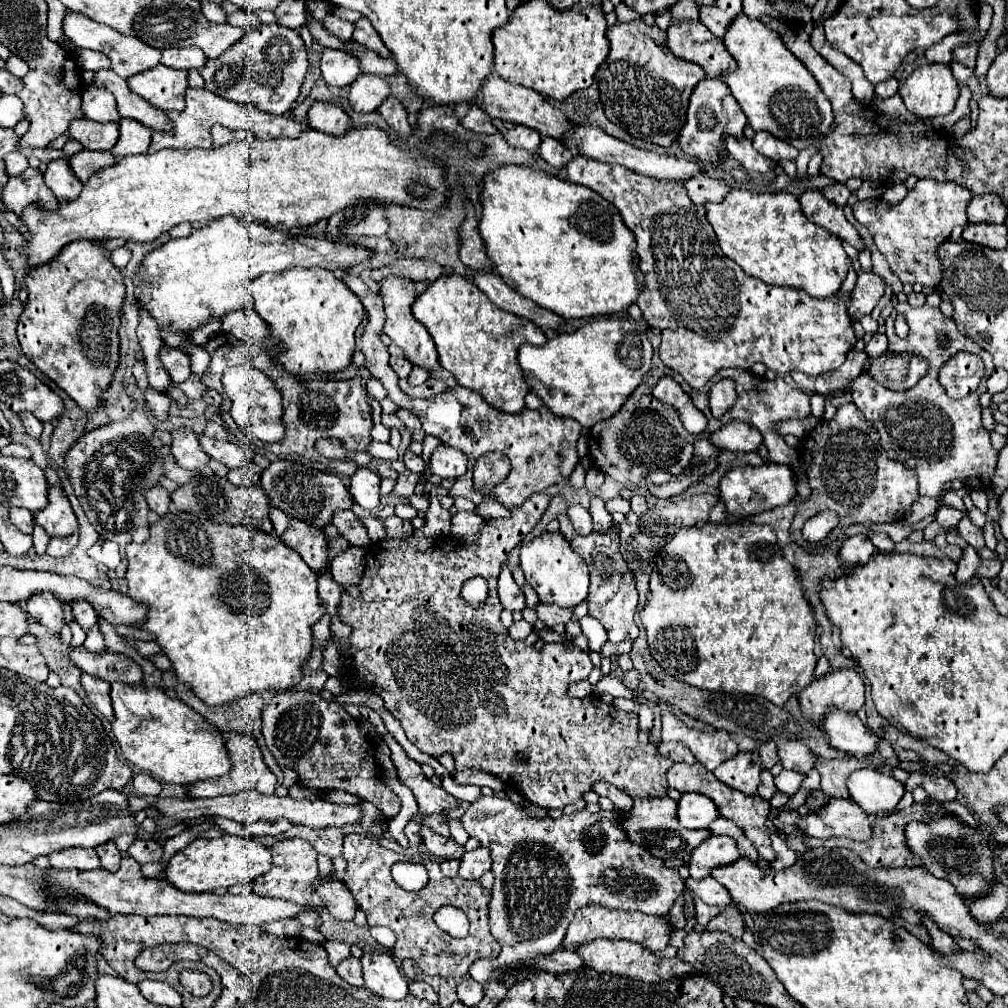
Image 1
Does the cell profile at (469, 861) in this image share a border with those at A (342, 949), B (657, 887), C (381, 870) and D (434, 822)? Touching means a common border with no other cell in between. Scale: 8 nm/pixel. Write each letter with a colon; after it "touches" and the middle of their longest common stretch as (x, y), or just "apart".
A: apart
B: touches (490, 854)
C: touches (467, 879)
D: apart

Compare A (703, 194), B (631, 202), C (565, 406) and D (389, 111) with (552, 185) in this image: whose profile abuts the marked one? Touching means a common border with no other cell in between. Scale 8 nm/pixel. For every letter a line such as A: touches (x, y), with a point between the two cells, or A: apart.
A: apart
B: touches (623, 222)
C: touches (605, 315)
D: apart

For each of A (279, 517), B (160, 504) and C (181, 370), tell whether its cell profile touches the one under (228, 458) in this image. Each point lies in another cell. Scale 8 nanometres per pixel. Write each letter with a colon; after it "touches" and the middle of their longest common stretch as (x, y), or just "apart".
A: apart
B: apart
C: apart

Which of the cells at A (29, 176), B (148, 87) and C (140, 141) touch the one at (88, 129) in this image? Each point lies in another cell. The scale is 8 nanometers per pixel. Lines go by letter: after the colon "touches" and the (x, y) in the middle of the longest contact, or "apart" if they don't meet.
A: apart
B: apart
C: touches (117, 137)

